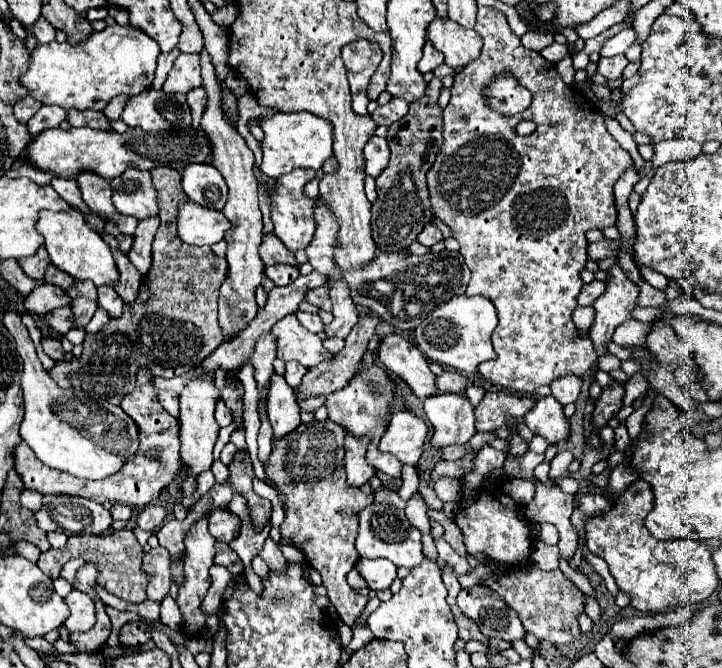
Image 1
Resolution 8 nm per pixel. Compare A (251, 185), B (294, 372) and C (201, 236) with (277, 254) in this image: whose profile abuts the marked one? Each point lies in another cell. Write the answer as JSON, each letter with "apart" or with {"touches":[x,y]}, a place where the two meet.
{"A":{"touches":[258,251]},"B":"apart","C":"apart"}

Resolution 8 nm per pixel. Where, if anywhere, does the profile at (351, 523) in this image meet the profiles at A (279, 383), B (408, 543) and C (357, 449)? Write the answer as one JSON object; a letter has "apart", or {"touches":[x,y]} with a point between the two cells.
{"A":{"touches":[287,435]},"B":{"touches":[359,527]},"C":{"touches":[344,464]}}

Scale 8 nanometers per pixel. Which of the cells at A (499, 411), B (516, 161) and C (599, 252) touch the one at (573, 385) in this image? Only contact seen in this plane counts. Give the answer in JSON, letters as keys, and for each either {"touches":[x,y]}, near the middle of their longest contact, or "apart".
{"A":"apart","B":{"touches":[563,375]},"C":"apart"}

